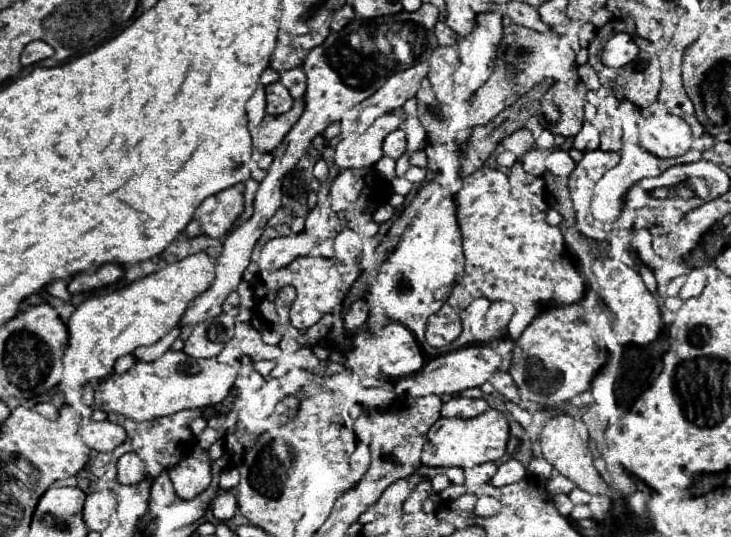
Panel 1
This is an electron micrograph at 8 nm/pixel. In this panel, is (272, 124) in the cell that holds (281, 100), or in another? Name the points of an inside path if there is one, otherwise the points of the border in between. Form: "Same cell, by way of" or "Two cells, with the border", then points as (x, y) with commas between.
Two cells, with the border (268, 114), (285, 114), (287, 113), (287, 111), (290, 111), (293, 108), (293, 105), (295, 104), (296, 100)

